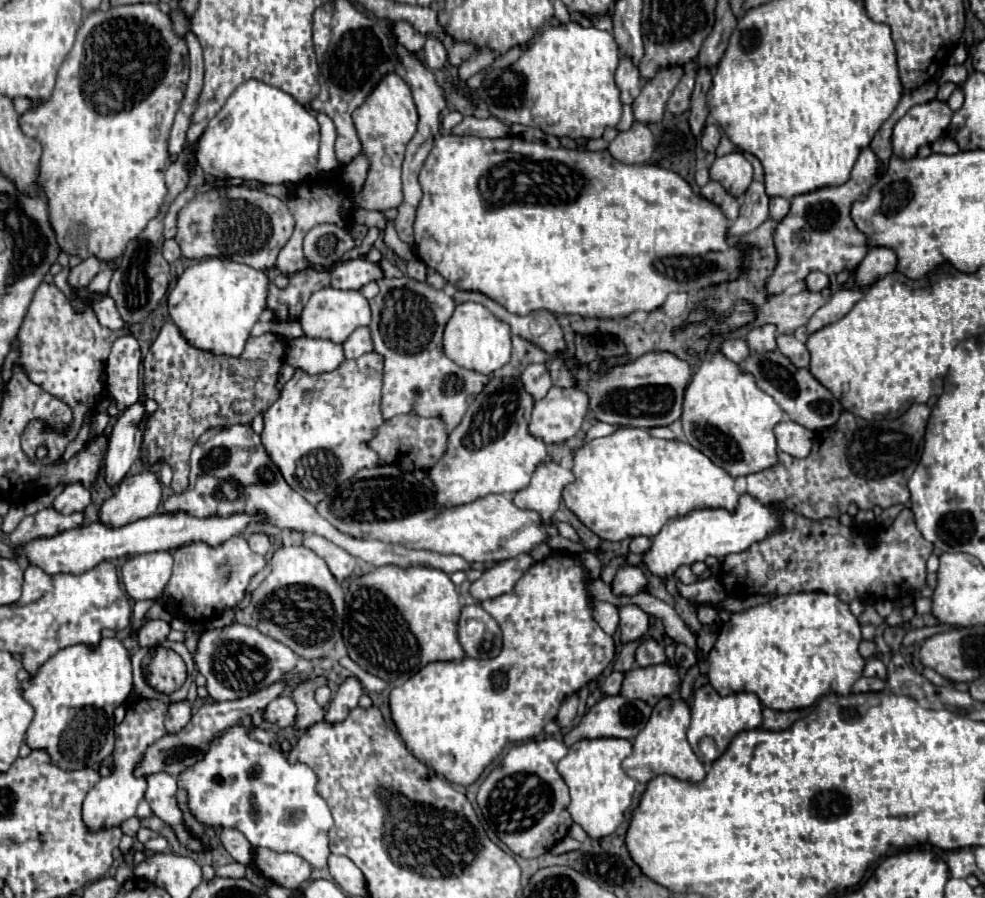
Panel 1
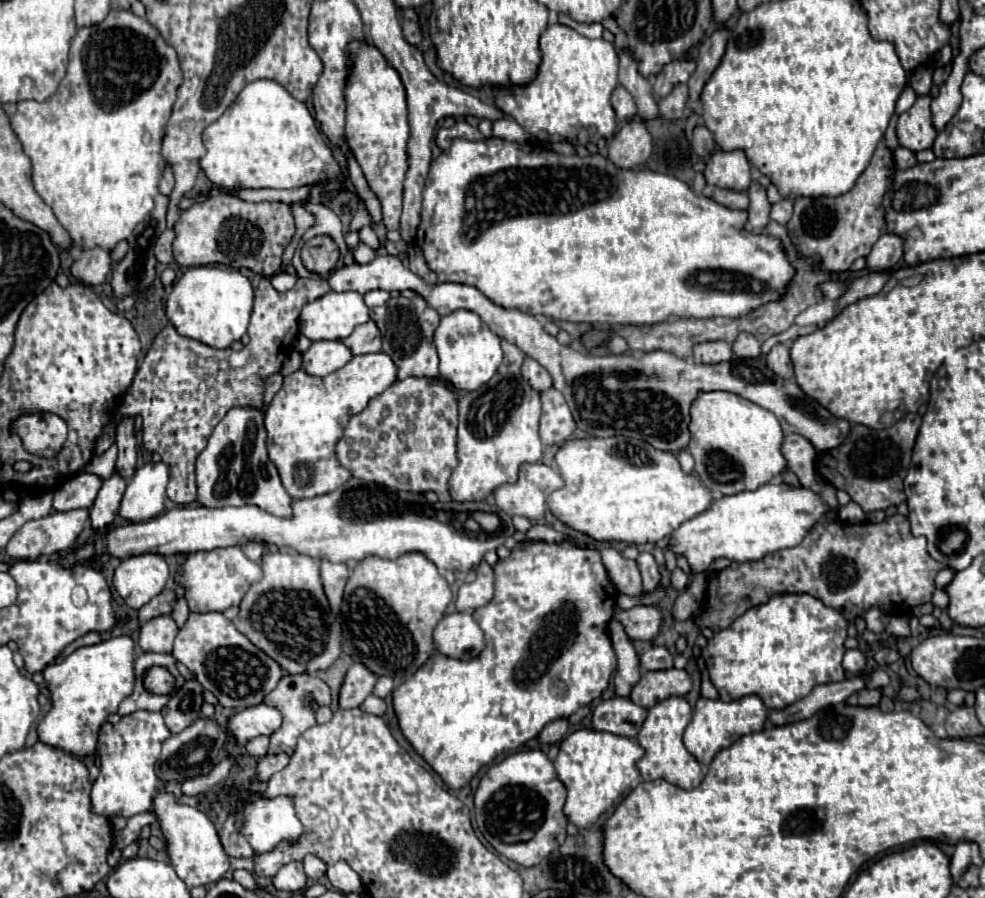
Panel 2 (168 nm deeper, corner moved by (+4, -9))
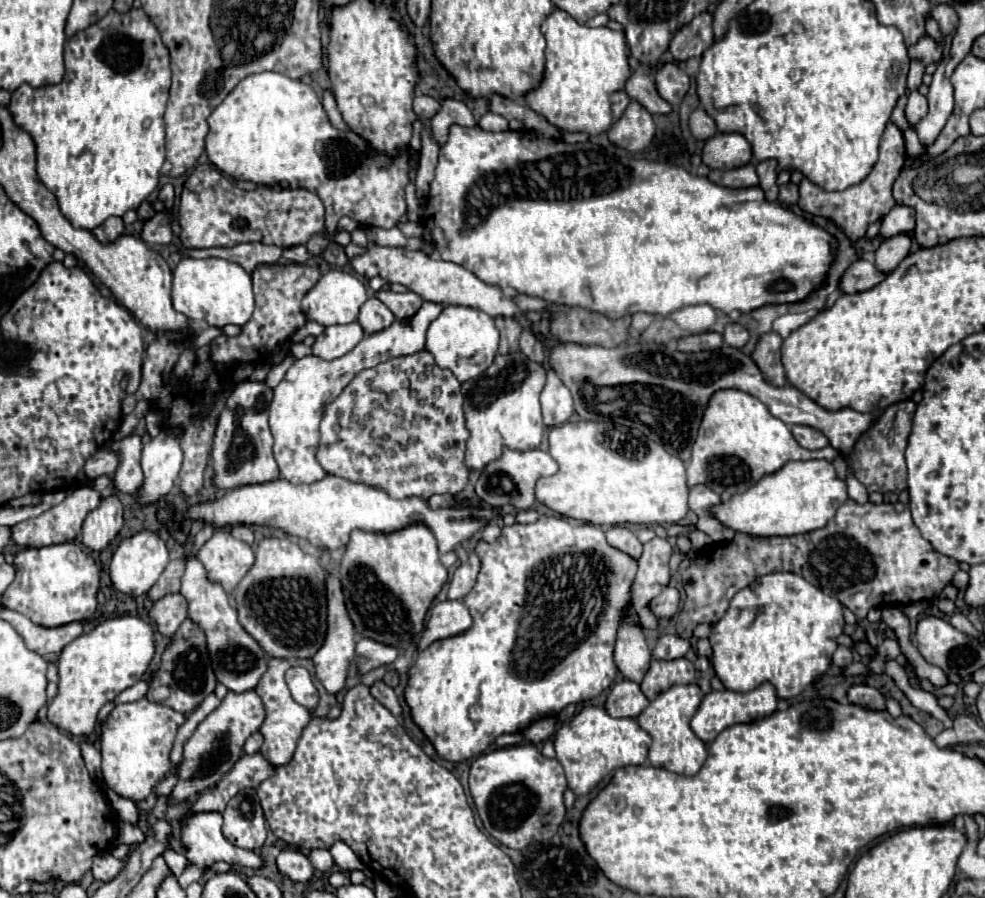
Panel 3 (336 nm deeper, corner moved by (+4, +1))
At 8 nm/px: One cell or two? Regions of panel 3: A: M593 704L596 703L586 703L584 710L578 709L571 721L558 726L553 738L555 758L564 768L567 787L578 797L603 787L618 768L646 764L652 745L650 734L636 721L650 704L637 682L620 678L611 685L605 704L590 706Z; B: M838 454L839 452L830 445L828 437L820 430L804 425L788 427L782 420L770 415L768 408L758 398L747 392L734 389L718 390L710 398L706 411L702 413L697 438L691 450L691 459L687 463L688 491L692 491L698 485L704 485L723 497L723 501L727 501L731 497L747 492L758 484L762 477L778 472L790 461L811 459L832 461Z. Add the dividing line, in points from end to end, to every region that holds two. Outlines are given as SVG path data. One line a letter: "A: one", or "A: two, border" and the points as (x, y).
A: two, border (603, 704), (602, 706), (613, 716), (635, 718)
B: two, border (790, 427), (789, 430), (793, 437), (807, 449), (820, 449), (829, 445)

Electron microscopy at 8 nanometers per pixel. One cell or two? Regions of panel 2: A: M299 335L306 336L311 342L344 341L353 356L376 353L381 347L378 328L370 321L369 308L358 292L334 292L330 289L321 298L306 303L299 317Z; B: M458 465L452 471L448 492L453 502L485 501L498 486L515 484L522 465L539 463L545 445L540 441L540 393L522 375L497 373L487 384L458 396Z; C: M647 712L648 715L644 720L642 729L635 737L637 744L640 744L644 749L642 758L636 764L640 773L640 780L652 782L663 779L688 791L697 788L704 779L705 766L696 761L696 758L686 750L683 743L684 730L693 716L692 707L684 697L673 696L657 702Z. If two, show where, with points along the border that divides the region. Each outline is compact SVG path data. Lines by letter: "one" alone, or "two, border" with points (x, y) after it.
A: two, border (369, 321), (358, 325), (342, 340)
B: one
C: one

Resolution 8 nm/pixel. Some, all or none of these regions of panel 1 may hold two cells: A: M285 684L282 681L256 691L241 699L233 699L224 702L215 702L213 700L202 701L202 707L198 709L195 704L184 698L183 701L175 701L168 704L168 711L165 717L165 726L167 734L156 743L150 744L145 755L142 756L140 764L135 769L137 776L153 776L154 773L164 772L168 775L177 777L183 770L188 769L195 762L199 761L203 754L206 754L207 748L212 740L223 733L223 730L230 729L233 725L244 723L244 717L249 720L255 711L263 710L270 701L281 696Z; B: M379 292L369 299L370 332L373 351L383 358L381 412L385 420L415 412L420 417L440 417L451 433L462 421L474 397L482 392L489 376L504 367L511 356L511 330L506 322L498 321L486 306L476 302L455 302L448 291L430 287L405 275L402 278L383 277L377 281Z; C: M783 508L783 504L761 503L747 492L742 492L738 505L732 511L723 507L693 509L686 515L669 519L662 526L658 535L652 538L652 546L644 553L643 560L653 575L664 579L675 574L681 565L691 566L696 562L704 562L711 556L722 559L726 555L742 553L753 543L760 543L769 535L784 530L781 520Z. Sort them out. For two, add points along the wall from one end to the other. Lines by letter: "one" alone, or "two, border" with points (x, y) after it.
A: two, border (194, 708), (189, 720), (183, 727), (175, 732), (167, 733)
B: two, border (458, 303), (453, 308), (453, 312), (443, 328), (443, 352), (458, 365), (488, 376)
C: one

